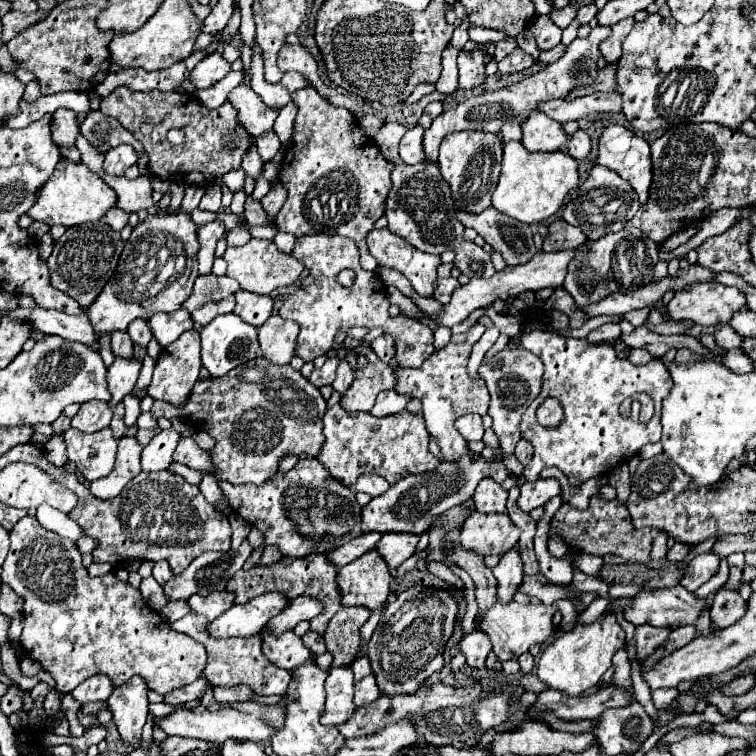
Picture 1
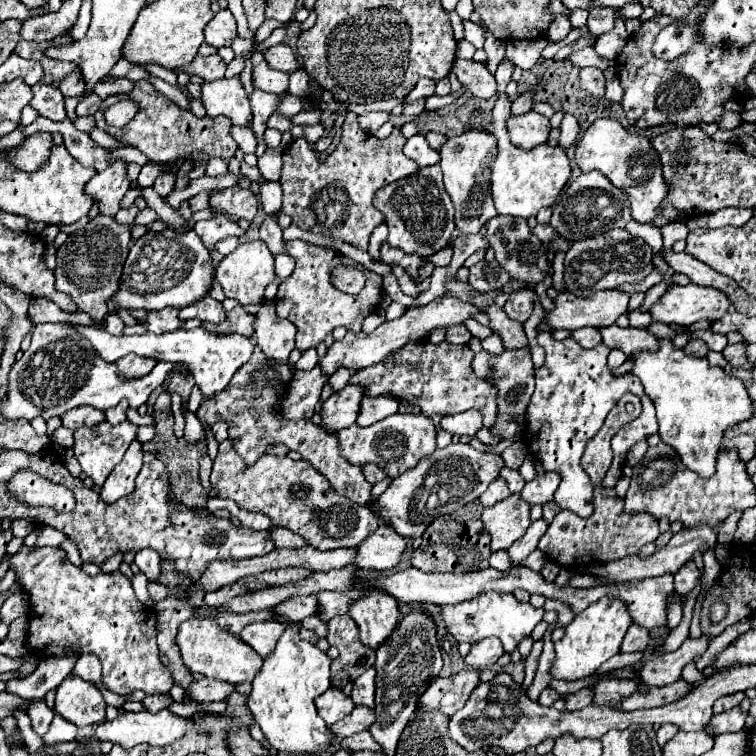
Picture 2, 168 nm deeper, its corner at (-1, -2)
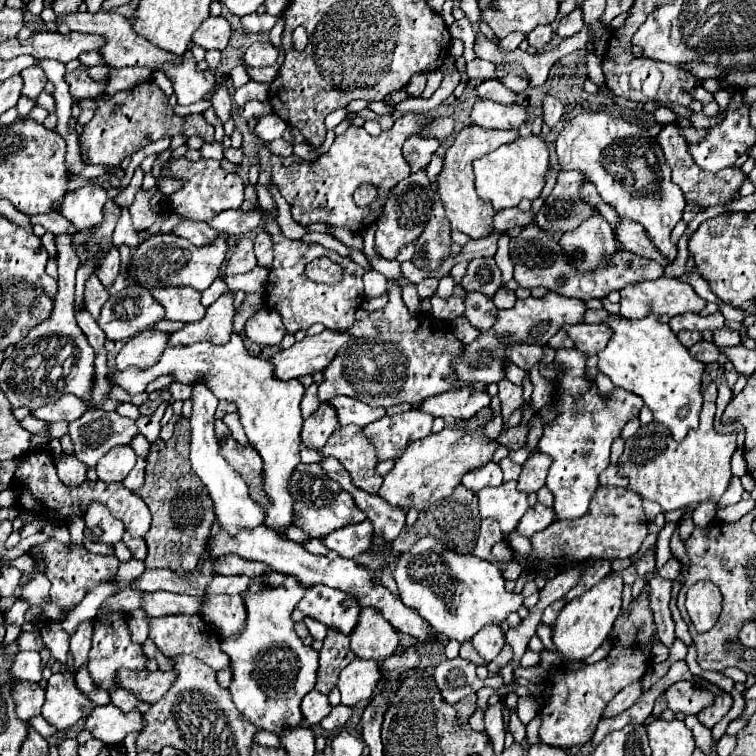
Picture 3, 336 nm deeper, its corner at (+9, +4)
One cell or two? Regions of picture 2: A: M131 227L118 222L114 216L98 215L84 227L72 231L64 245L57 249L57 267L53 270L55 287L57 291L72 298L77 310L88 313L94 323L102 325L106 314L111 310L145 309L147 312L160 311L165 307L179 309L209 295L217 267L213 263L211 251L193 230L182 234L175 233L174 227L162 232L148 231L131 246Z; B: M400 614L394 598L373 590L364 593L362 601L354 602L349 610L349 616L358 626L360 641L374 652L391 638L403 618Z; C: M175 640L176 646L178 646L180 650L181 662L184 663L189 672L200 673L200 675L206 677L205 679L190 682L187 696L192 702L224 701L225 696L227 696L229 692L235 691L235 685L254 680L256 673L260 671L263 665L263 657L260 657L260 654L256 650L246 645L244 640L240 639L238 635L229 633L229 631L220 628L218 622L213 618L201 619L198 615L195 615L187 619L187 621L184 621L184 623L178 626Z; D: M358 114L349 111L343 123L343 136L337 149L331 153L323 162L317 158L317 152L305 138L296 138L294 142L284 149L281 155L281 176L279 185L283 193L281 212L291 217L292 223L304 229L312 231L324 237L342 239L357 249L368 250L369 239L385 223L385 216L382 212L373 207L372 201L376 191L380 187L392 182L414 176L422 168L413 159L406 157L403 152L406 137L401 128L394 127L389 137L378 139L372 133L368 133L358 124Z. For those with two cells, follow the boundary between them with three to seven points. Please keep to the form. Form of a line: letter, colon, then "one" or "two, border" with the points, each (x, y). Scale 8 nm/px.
A: two, border (131, 246), (123, 262), (117, 291), (108, 301), (108, 308), (110, 310)
B: one
C: two, border (206, 678), (224, 680), (234, 686)
D: one

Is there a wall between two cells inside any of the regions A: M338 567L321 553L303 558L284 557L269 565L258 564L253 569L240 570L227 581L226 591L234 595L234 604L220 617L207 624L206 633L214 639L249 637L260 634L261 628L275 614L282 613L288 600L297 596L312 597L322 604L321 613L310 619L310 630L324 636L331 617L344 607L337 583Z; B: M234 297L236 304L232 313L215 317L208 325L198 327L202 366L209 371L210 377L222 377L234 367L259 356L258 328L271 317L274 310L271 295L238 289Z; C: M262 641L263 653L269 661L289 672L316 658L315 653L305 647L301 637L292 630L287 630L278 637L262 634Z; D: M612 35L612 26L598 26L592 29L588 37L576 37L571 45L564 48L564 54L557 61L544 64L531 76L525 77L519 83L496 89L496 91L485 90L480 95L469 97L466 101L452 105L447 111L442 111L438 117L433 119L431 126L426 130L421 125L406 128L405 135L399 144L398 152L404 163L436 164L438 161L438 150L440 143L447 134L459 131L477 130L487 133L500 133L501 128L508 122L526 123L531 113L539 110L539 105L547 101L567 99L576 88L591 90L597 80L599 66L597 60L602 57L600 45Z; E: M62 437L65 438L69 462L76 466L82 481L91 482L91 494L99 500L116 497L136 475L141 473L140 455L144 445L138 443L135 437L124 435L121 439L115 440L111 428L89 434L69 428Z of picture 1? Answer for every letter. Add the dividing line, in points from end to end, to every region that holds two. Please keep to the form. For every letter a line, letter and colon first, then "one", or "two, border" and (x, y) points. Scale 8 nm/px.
A: two, border (287, 600), (280, 592), (270, 591), (259, 594), (246, 602), (234, 604)
B: two, border (232, 313), (238, 314), (244, 320), (258, 327)
C: one
D: two, border (424, 130), (421, 141), (423, 162)
E: two, border (118, 440), (112, 468), (105, 476), (101, 476), (91, 482)

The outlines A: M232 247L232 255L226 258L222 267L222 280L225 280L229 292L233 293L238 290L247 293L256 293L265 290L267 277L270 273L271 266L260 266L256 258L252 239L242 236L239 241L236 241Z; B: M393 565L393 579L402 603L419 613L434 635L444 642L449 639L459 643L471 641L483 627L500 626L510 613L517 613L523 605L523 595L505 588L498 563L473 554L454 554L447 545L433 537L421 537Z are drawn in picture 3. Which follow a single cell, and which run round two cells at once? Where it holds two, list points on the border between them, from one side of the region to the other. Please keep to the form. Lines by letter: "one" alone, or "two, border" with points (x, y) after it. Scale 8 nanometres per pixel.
A: two, border (258, 265), (248, 272), (233, 274), (224, 279)
B: one

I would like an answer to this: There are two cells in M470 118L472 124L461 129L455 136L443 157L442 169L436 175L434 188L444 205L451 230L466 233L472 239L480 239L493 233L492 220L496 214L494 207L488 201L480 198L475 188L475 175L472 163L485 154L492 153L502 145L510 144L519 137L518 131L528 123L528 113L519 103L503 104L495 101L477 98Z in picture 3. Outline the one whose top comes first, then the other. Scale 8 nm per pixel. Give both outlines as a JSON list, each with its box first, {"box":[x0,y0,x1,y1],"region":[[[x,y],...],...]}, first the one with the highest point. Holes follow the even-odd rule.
[{"box":[470,98,529,130],"region":[[[480,98],[471,109],[470,118],[472,124],[493,130],[519,130],[529,121],[525,107],[517,102],[503,104]]]},{"box":[434,124,518,239],"region":[[[471,124],[461,129],[455,136],[454,143],[450,145],[443,157],[442,169],[436,175],[434,188],[444,205],[445,215],[448,218],[451,230],[466,233],[472,239],[480,239],[493,233],[492,220],[496,214],[494,207],[488,201],[480,198],[475,188],[475,175],[472,163],[485,154],[492,153],[502,145],[510,144],[518,138],[518,131],[484,129],[476,124]]]}]

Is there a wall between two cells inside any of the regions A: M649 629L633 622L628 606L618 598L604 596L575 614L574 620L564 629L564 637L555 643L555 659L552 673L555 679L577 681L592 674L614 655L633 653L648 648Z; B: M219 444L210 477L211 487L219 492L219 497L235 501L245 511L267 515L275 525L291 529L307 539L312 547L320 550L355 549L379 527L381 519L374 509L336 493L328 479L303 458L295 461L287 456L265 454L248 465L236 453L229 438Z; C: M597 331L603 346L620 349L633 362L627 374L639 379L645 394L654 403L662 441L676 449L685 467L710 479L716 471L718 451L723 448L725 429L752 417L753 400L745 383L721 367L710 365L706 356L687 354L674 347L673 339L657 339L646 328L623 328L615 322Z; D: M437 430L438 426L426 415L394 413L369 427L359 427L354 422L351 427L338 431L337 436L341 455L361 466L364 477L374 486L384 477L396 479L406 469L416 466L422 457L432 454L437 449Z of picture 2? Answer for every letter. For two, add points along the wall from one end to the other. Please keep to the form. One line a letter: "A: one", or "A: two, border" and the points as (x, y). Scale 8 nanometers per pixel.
A: two, border (632, 621), (621, 640), (621, 650)
B: one
C: two, border (658, 339), (657, 346), (653, 350), (634, 350), (628, 356)
D: two, border (361, 466), (365, 462), (373, 462), (387, 476)

